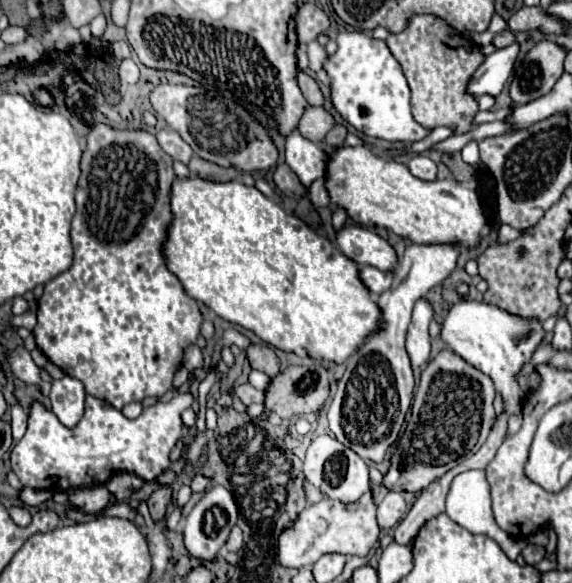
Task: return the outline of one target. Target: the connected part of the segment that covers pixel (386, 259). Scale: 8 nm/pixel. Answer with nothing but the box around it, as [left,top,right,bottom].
[335,225,397,271]

